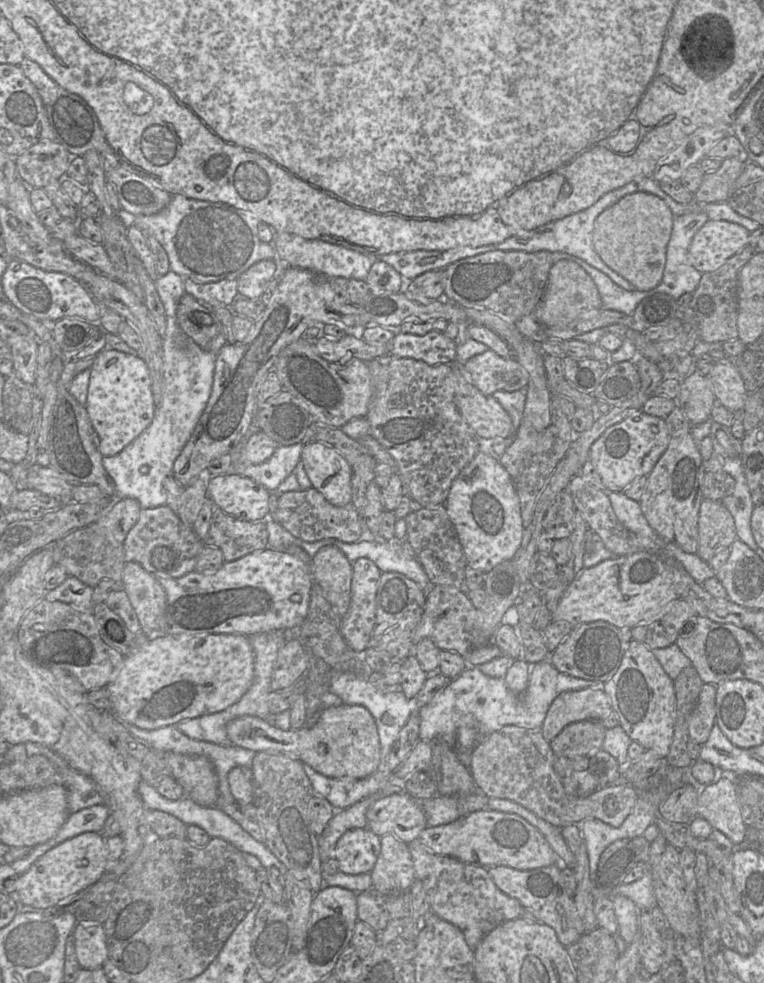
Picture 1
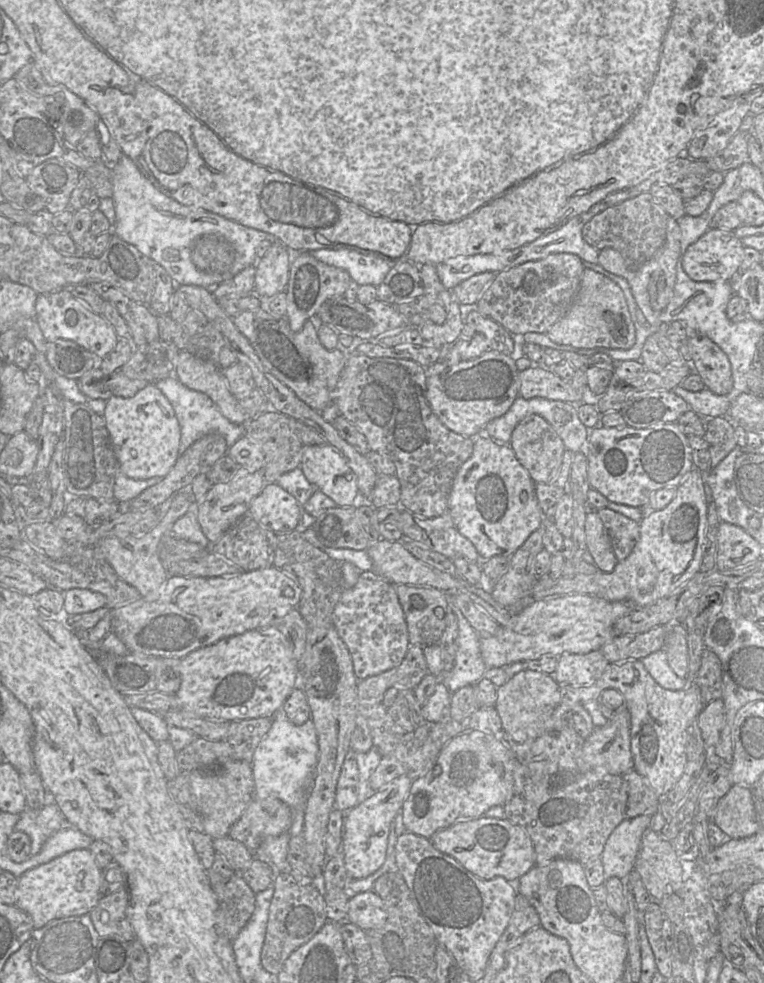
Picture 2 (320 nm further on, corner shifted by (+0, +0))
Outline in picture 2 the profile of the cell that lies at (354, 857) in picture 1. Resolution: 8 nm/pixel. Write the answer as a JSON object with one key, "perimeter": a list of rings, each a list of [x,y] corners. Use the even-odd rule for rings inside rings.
{"perimeter":[[[402,775],[376,792],[367,787],[367,789],[363,790],[363,801],[344,813],[341,853],[350,879],[365,879],[376,872],[385,862],[391,823],[396,814],[401,811],[412,782],[408,776]]]}

